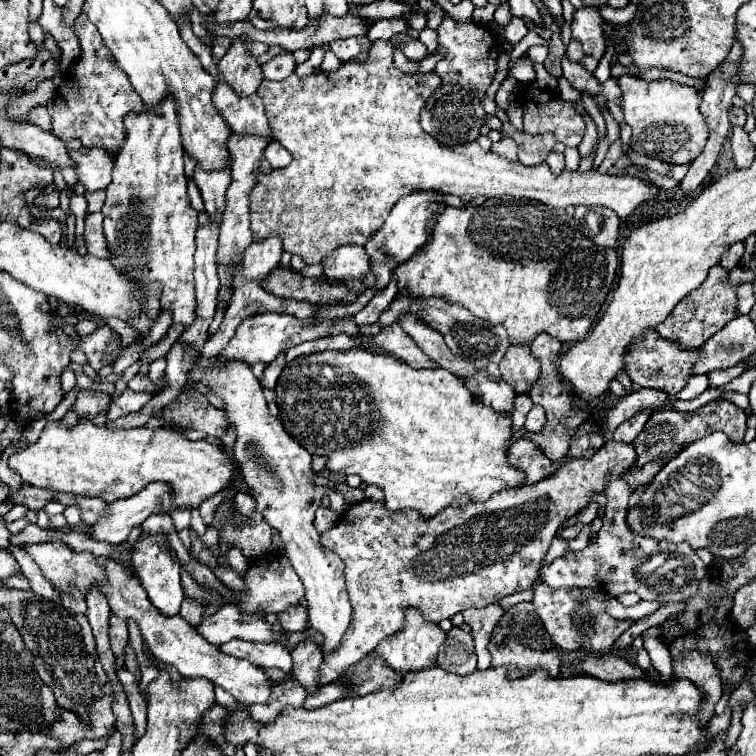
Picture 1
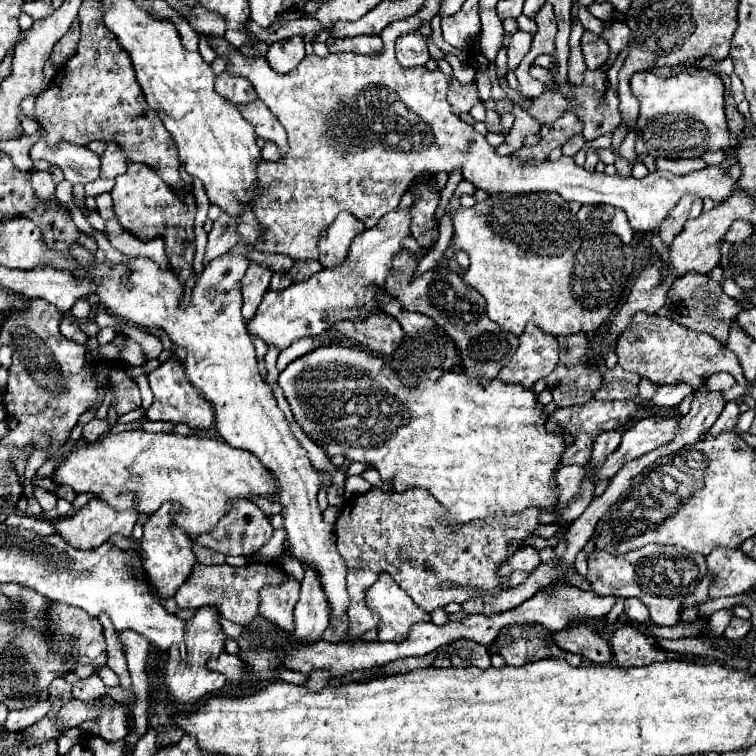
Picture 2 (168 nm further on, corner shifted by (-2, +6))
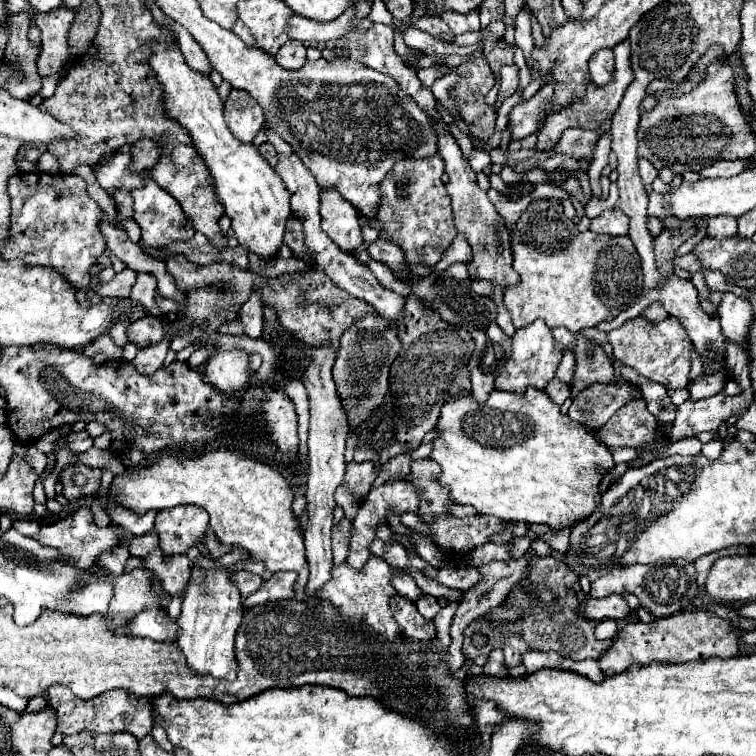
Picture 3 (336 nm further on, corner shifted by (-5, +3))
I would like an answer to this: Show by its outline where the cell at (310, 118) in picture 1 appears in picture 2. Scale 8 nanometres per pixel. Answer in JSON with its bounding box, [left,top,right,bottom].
[209,15,735,259]

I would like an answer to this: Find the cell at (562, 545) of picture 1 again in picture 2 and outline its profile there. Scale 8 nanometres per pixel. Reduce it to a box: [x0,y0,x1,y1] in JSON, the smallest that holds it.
[499,547,541,575]

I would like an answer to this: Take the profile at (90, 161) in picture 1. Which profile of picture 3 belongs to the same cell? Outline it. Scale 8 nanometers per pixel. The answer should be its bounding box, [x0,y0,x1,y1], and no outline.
[130,140,162,170]

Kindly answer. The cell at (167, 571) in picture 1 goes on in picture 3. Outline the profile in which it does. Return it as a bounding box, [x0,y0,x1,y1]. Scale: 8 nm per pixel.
[156,506,208,556]

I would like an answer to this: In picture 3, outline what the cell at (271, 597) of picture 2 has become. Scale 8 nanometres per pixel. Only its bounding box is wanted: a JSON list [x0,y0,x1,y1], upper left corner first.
[244,572,296,606]

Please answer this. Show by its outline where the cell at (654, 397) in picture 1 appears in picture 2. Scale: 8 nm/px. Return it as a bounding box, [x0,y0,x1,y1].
[651,383,693,409]

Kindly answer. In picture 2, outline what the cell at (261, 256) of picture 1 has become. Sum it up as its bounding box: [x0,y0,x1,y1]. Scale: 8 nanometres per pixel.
[241,261,273,321]

